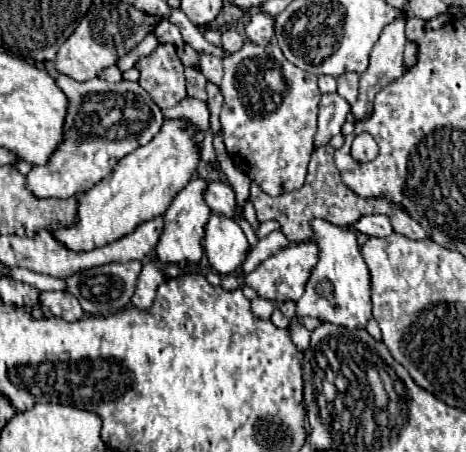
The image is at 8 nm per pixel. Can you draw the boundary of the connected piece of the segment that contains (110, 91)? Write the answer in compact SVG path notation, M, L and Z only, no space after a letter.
M59 75L55 83L69 101L63 125L63 141L49 157L47 165L37 165L31 169L27 183L37 197L67 199L91 189L95 183L105 179L127 153L147 145L159 133L163 115L151 95L143 91L139 83L109 83L99 77L79 83L63 75Z

